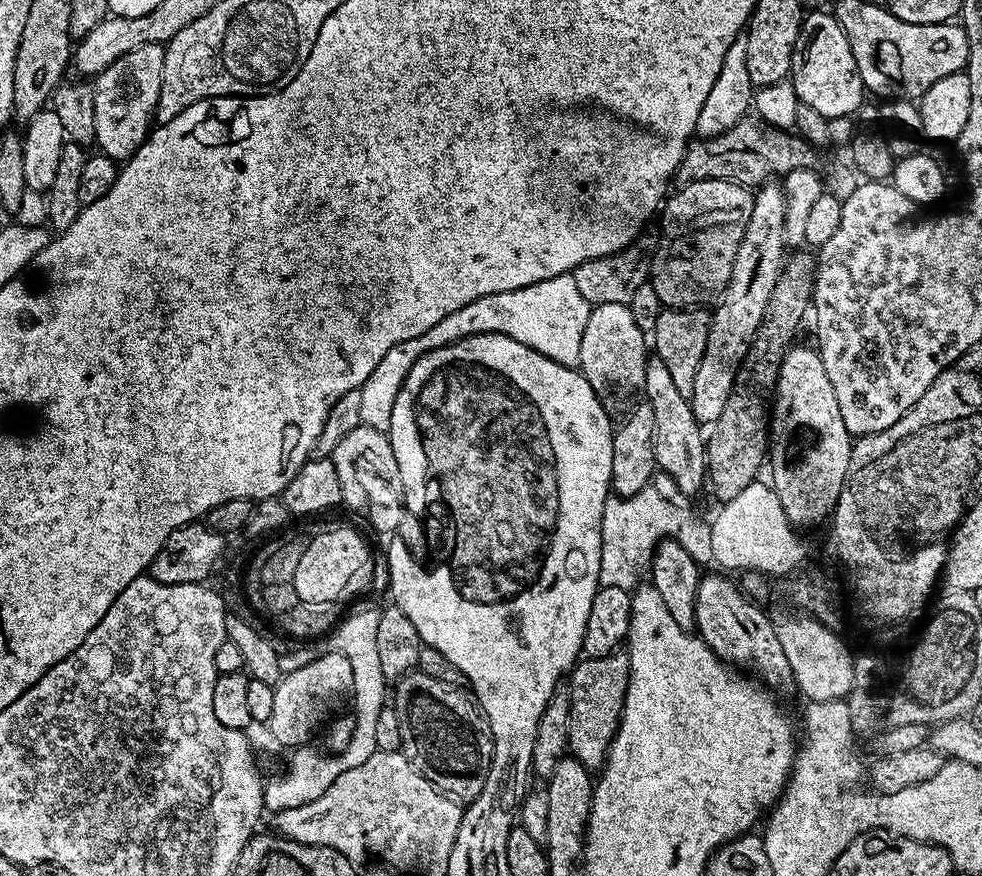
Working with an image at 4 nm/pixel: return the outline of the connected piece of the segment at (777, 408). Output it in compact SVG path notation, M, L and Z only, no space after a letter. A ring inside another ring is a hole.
M793 346L784 355L774 403L770 408L770 485L777 492L793 526L829 519L848 473L854 443L854 438L846 430L846 422L842 422L842 410L838 410L838 398L834 394L834 386L830 386L830 378L826 378L826 366L822 366L819 351L815 347L800 347Z

